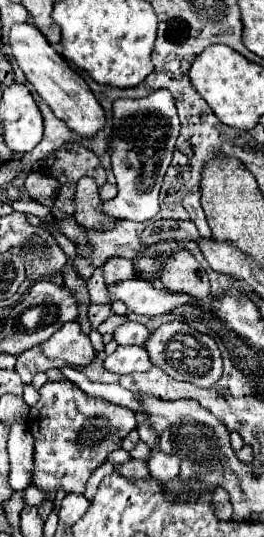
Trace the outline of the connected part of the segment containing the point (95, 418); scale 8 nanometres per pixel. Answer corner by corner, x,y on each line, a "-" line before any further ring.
63,379
57,383
45,383
39,389
39,401
31,407
27,425
35,437
31,483
49,495
39,505
39,517
47,521
53,511
53,495
57,491
83,495
91,473
107,461
111,451
121,449
123,439
137,427
137,421
131,409
89,397
77,385

